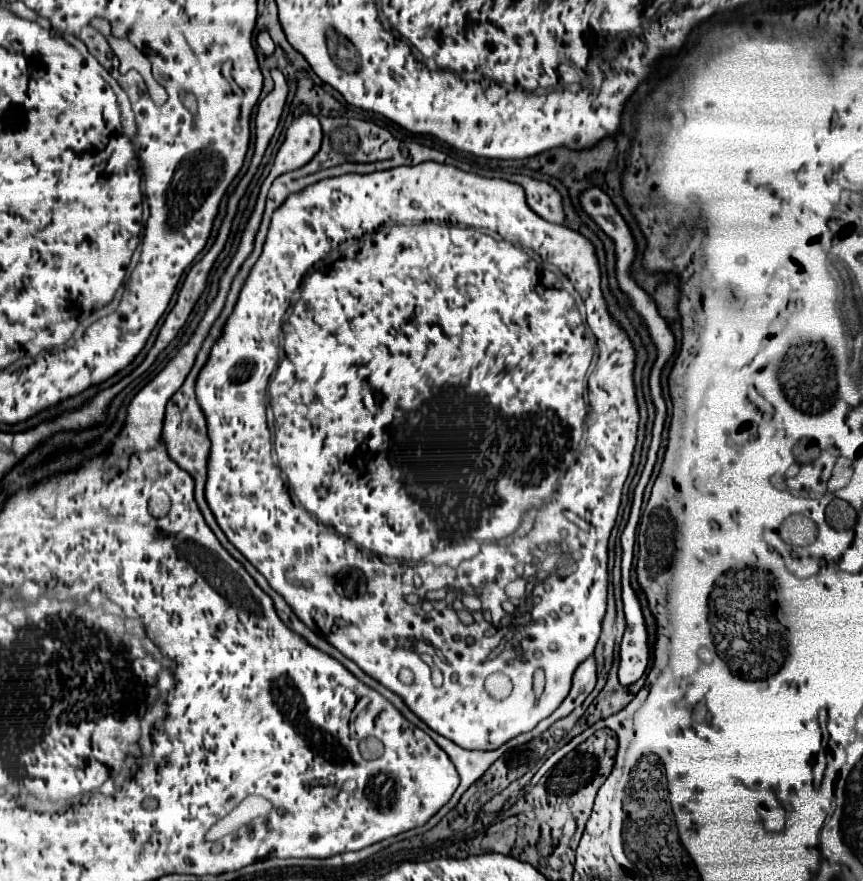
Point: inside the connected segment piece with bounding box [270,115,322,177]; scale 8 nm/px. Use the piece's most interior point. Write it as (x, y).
(303, 138)

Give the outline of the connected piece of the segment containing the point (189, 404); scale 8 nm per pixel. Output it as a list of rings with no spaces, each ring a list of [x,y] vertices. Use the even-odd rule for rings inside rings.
[[[186,395],[186,397],[180,397],[176,401],[176,397],[168,403],[168,409],[166,409],[166,419],[164,419],[164,431],[162,431],[162,437],[166,441],[166,447],[168,447],[168,455],[182,467],[186,469],[194,481],[196,481],[196,501],[198,501],[198,507],[200,511],[204,513],[204,519],[208,523],[208,527],[214,531],[214,535],[224,541],[226,535],[222,533],[222,529],[218,527],[208,503],[206,503],[206,497],[204,497],[204,487],[206,487],[206,457],[208,457],[208,451],[210,451],[210,439],[206,437],[206,417],[202,413],[202,409],[198,409],[198,401],[196,401],[196,395]]]

